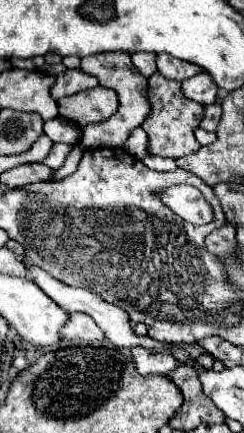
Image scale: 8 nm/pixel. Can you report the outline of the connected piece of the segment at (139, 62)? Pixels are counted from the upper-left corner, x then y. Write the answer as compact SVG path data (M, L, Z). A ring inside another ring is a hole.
M132 53L132 63L144 77L156 73L156 53Z

